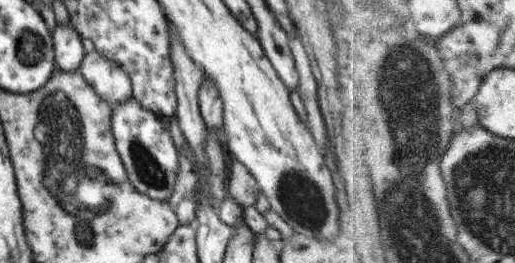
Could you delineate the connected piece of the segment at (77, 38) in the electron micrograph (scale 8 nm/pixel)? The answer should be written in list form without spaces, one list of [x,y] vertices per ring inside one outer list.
[[[73,23],[56,24],[53,35],[53,47],[55,51],[55,69],[64,71],[76,70],[84,59],[84,47],[81,35],[74,28]]]

